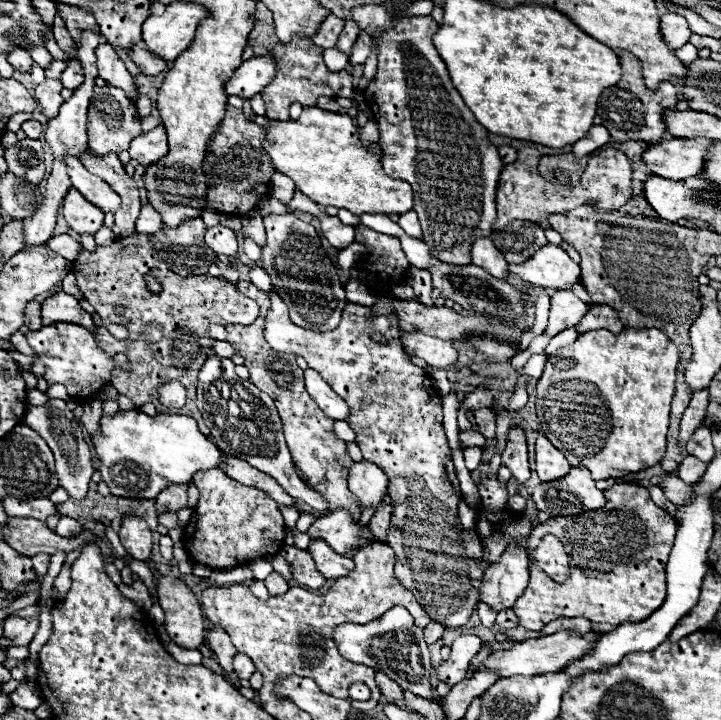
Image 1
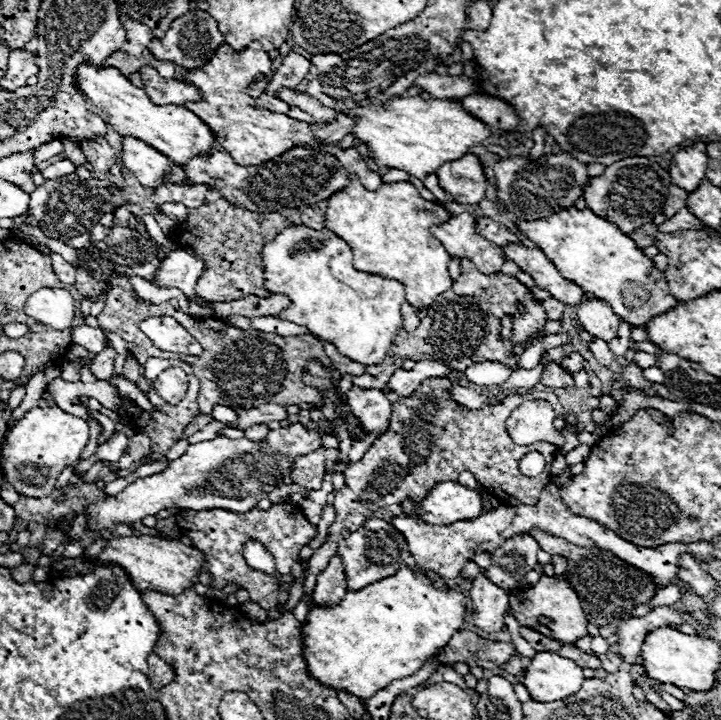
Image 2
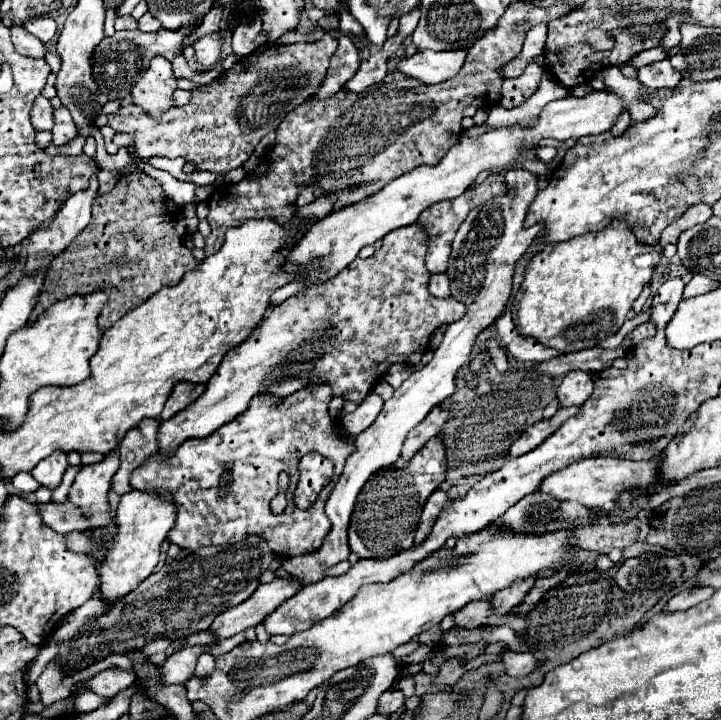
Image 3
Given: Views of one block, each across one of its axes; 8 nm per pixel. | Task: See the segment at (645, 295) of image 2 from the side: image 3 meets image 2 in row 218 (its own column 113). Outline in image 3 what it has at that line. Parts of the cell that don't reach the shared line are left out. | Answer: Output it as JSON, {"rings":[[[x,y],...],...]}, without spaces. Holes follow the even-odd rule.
{"rings":[[[132,490],[122,496],[118,504],[118,512],[114,522],[118,532],[114,536],[112,548],[106,552],[104,560],[100,562],[100,598],[110,602],[118,602],[130,590],[134,590],[140,582],[144,582],[156,568],[160,556],[160,544],[166,540],[170,528],[174,526],[176,510],[172,502],[166,502],[158,494],[148,494],[140,490]]]}

